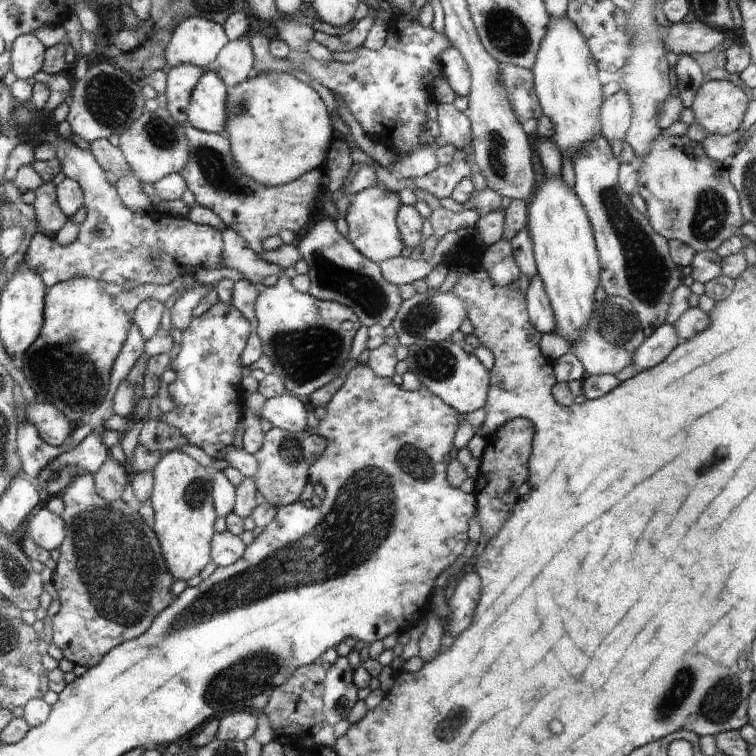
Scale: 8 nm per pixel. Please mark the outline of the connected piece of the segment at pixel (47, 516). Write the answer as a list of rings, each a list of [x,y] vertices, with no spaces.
[[[46,505],[31,518],[27,532],[38,545],[50,552],[62,544],[66,527],[61,515],[54,514]]]

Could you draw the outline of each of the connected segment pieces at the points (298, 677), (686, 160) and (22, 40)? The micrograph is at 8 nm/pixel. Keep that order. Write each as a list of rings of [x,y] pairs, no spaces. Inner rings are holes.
[[[320,662],[300,666],[284,684],[273,688],[271,699],[261,713],[268,718],[274,728],[274,741],[299,749],[306,738],[316,736],[324,728],[327,723],[323,714],[326,671]]]
[[[666,129],[652,140],[637,170],[637,190],[647,206],[647,219],[660,236],[678,240],[695,252],[716,251],[732,234],[738,234],[744,218],[738,190],[731,183],[730,168],[712,160],[701,142],[688,136],[672,136]]]
[[[37,34],[19,36],[13,47],[13,72],[22,79],[36,77],[44,68],[47,49]]]

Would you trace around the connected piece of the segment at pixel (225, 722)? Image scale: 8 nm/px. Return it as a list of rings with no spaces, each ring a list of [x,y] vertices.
[[[240,710],[239,712],[229,713],[220,719],[216,739],[223,741],[244,741],[253,736],[256,726],[259,724],[259,713]]]

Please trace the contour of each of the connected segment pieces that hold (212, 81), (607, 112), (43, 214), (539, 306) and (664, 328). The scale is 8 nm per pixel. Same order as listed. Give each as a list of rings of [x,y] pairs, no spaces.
[[[214,71],[203,73],[191,96],[187,122],[207,133],[224,134],[227,97],[227,85],[220,80],[219,74]]]
[[[625,90],[608,97],[603,104],[603,111],[600,112],[600,124],[602,124],[602,135],[607,140],[625,138],[625,132],[632,124],[632,102]]]
[[[52,181],[46,182],[38,190],[38,200],[36,200],[40,226],[49,236],[54,236],[62,228],[62,225],[68,222],[67,216],[56,204],[56,193],[56,188],[54,188]]]
[[[538,274],[530,280],[525,296],[528,314],[536,330],[541,334],[554,333],[556,331],[556,318],[554,318],[552,305],[546,294],[542,279]]]
[[[664,323],[650,336],[646,336],[639,350],[636,351],[633,364],[642,371],[652,368],[656,364],[660,364],[668,353],[678,346],[679,342],[673,324]]]

